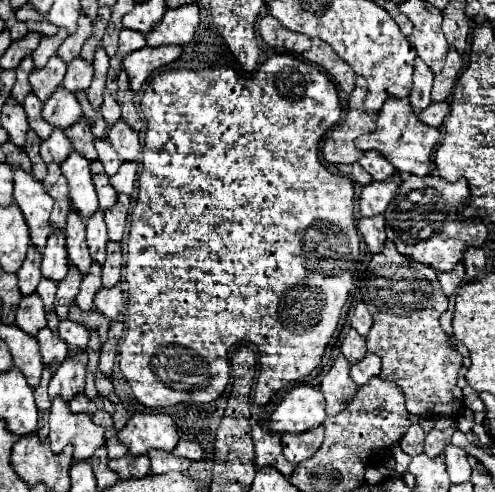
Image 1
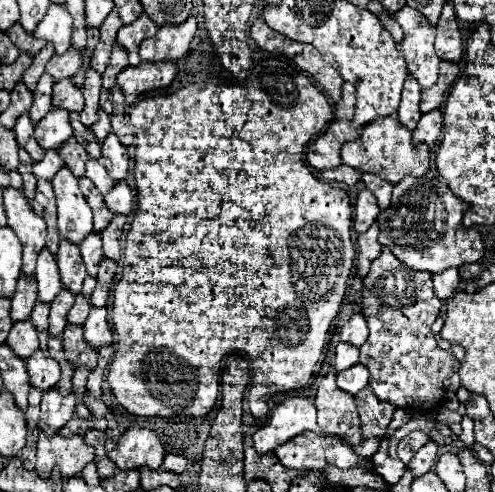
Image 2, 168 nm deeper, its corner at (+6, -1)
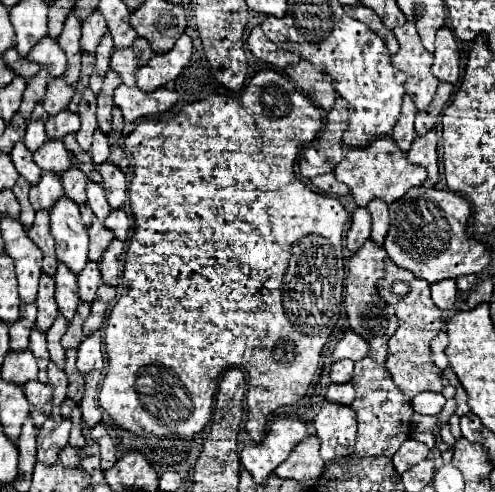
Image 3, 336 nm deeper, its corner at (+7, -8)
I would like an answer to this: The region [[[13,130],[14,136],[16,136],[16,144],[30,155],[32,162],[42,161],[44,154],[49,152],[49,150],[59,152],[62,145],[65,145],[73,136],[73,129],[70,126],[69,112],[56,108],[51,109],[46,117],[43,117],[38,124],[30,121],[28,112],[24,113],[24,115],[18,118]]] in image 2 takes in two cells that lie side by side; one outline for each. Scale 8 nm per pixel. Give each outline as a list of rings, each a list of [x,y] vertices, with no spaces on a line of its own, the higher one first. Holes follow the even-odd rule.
[[[53,108],[43,117],[38,124],[35,124],[34,140],[38,142],[41,149],[49,152],[59,152],[62,145],[65,145],[73,136],[73,129],[70,126],[69,112]]]
[[[28,112],[18,118],[13,130],[16,144],[30,155],[32,162],[42,161],[47,151],[39,148],[38,142],[34,140],[35,123],[30,121]]]

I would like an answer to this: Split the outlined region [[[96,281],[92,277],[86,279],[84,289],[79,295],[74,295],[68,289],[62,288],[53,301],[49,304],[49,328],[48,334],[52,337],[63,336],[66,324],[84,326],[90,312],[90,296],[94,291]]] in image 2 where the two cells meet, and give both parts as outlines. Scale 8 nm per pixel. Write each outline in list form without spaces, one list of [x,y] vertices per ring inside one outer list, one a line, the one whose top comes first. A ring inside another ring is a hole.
[[[88,277],[86,283],[84,283],[82,293],[75,296],[74,306],[67,313],[67,324],[84,326],[91,308],[90,296],[92,291],[94,291],[94,285],[96,285],[96,281],[92,277]]]
[[[62,288],[62,292],[58,293],[53,304],[49,304],[49,328],[47,332],[50,336],[63,336],[63,331],[65,331],[67,324],[67,313],[74,306],[74,302],[75,295],[68,289]]]

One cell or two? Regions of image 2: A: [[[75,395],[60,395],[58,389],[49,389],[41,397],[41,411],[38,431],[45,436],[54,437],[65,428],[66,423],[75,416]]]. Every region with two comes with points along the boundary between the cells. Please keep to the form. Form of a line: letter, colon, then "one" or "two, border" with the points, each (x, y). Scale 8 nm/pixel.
A: one

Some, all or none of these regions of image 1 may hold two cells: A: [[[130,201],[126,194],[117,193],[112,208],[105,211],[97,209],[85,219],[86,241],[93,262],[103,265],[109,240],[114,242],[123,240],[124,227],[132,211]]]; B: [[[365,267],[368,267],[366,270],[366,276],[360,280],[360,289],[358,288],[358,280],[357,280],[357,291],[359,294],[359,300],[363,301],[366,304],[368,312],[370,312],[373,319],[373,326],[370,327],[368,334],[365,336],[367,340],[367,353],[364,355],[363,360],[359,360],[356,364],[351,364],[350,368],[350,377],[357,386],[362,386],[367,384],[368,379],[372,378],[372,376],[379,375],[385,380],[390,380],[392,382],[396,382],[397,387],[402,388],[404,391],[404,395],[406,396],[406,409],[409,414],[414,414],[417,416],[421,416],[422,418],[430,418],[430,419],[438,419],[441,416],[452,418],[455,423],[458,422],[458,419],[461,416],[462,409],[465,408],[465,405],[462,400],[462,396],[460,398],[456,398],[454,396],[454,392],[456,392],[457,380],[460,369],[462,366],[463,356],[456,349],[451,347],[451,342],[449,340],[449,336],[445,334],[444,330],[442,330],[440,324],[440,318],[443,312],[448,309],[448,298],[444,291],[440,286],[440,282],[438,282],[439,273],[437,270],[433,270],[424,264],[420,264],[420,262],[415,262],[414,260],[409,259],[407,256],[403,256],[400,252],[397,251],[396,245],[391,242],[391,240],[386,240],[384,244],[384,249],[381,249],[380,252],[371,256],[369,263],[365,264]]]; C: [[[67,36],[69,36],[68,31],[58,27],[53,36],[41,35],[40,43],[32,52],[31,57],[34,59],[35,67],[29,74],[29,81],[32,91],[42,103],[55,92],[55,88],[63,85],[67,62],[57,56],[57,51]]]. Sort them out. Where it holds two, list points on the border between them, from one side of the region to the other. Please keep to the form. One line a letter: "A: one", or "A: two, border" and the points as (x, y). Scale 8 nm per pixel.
A: two, border (104, 211), (103, 220), (109, 239)
B: two, border (367, 352), (372, 351), (379, 357), (379, 375)
C: two, border (56, 55), (52, 55), (42, 67), (35, 67)

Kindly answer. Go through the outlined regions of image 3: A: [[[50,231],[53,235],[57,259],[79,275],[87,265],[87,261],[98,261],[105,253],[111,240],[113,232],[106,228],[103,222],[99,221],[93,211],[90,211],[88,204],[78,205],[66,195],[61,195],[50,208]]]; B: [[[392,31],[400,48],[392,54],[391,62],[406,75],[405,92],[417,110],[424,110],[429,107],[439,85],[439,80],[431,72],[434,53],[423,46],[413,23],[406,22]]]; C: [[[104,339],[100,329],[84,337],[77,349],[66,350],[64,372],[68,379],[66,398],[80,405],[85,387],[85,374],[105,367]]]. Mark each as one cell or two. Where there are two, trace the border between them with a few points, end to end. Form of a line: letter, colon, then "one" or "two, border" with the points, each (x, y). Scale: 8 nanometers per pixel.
A: two, border (80, 205), (81, 222), (87, 233), (88, 260)
B: one
C: two, border (77, 349), (75, 365), (84, 375)

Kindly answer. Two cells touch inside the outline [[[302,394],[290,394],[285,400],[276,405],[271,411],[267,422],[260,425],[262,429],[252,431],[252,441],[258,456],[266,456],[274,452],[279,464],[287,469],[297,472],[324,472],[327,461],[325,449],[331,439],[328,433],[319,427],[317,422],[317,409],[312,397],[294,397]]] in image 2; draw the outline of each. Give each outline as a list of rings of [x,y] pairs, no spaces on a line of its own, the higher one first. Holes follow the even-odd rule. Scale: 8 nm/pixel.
[[[290,394],[271,411],[267,422],[260,425],[262,429],[252,431],[252,441],[258,456],[273,453],[292,437],[297,437],[305,431],[312,431],[320,436],[328,436],[319,427],[317,409],[312,397],[294,397],[302,394]]]
[[[312,431],[300,433],[292,437],[285,444],[274,450],[274,455],[279,464],[287,469],[297,472],[324,472],[327,461],[325,449],[331,439],[328,436],[320,436]]]

